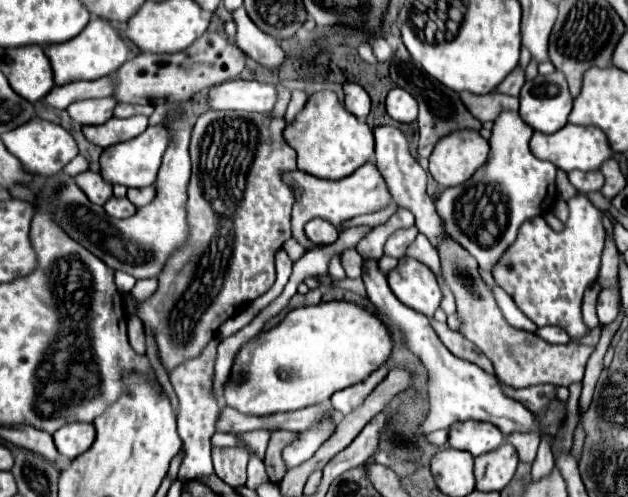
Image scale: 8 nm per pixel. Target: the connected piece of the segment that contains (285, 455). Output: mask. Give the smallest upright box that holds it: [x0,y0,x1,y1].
[281,420,335,470]

